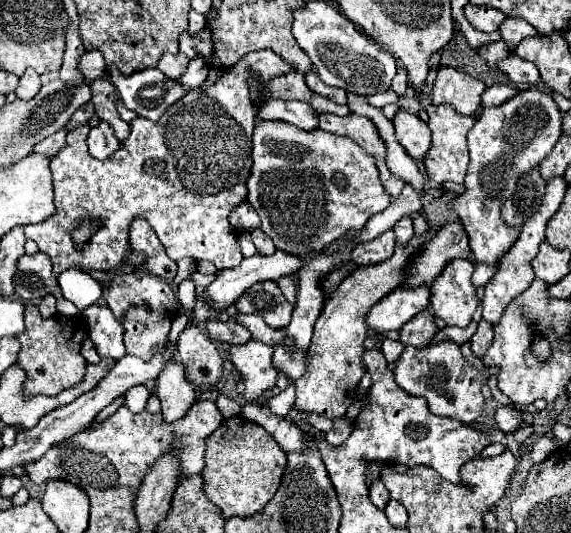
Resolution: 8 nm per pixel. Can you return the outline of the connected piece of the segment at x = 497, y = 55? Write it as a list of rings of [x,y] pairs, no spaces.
[[[495,41],[495,43],[491,43],[491,45],[479,47],[479,49],[477,49],[477,55],[479,55],[481,59],[485,59],[491,69],[497,69],[497,63],[503,61],[503,59],[507,59],[507,57],[511,55],[511,51],[509,51],[509,47],[507,47],[503,41]]]

